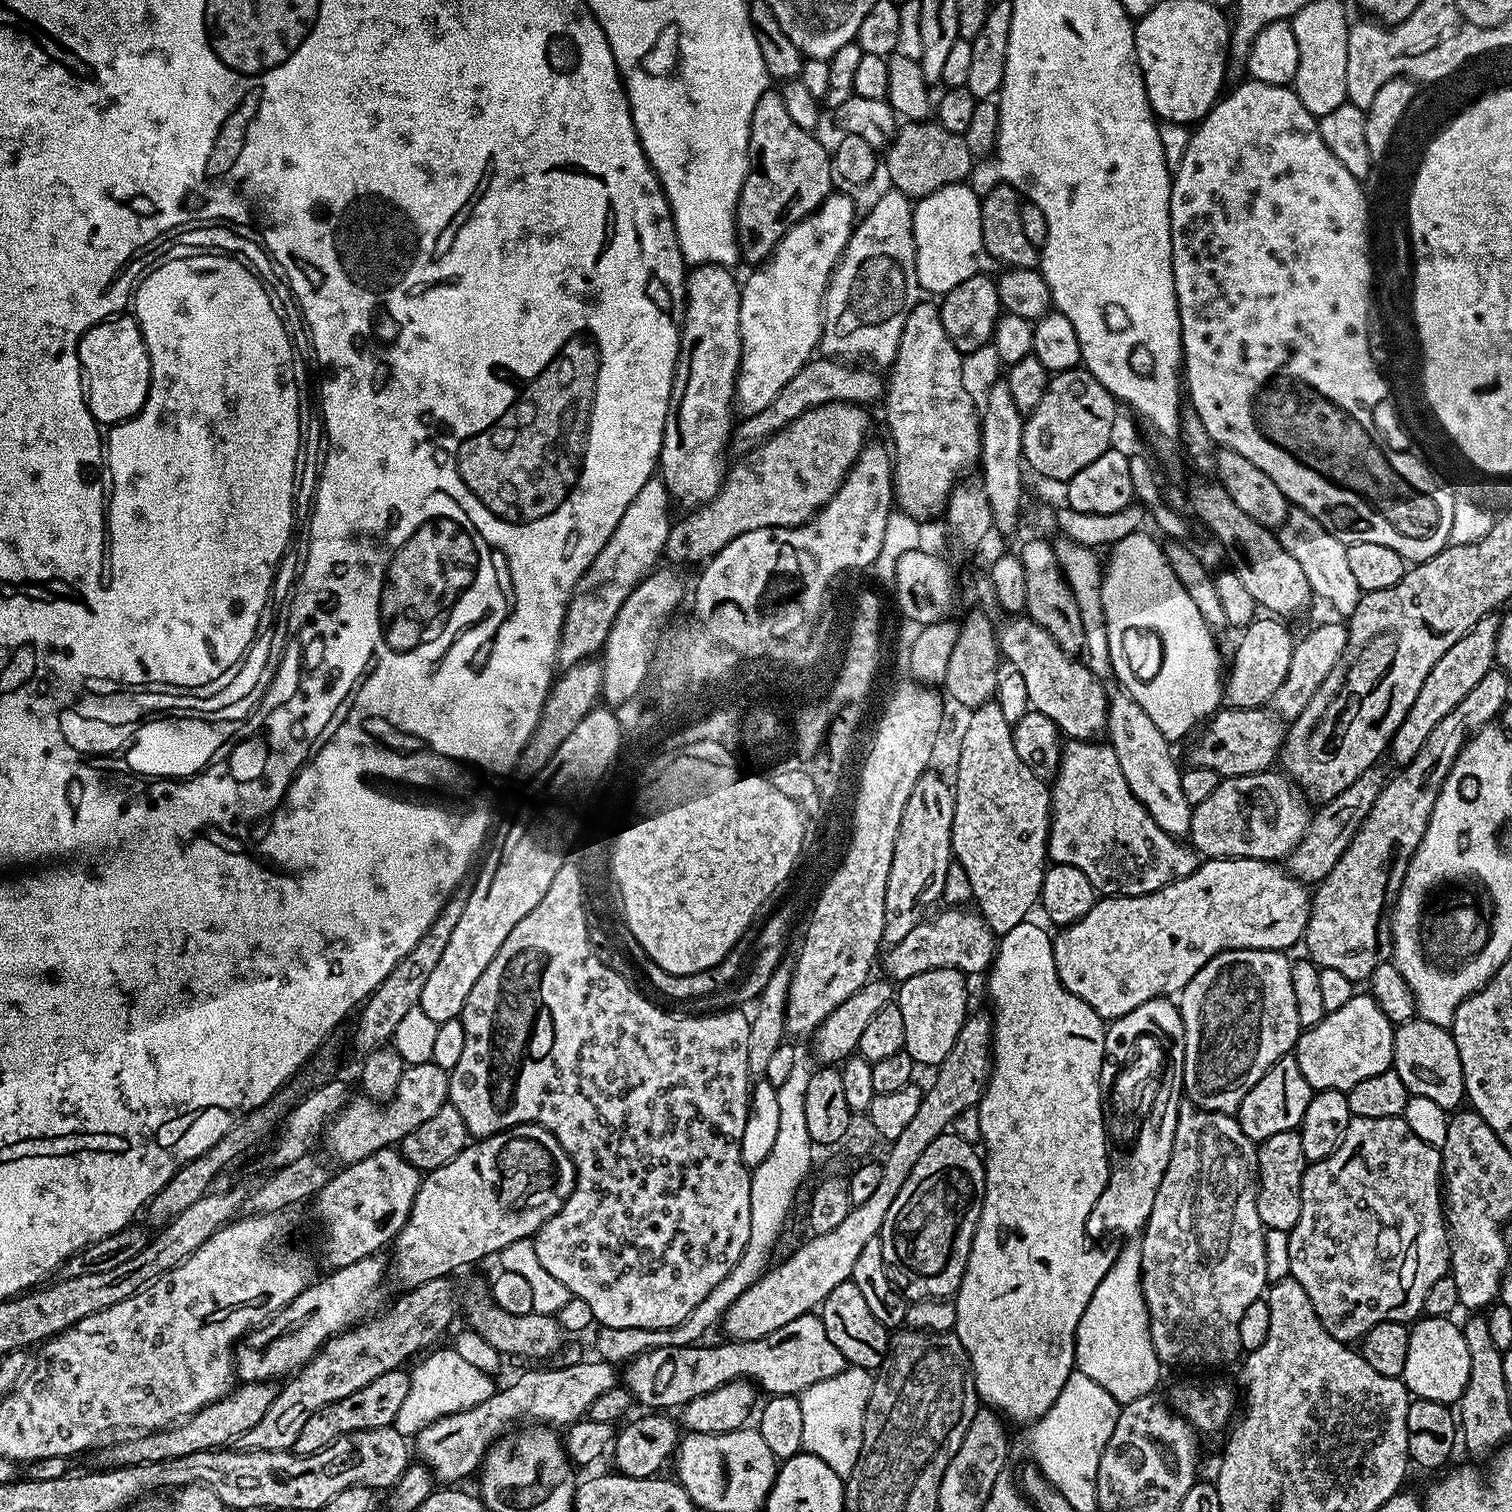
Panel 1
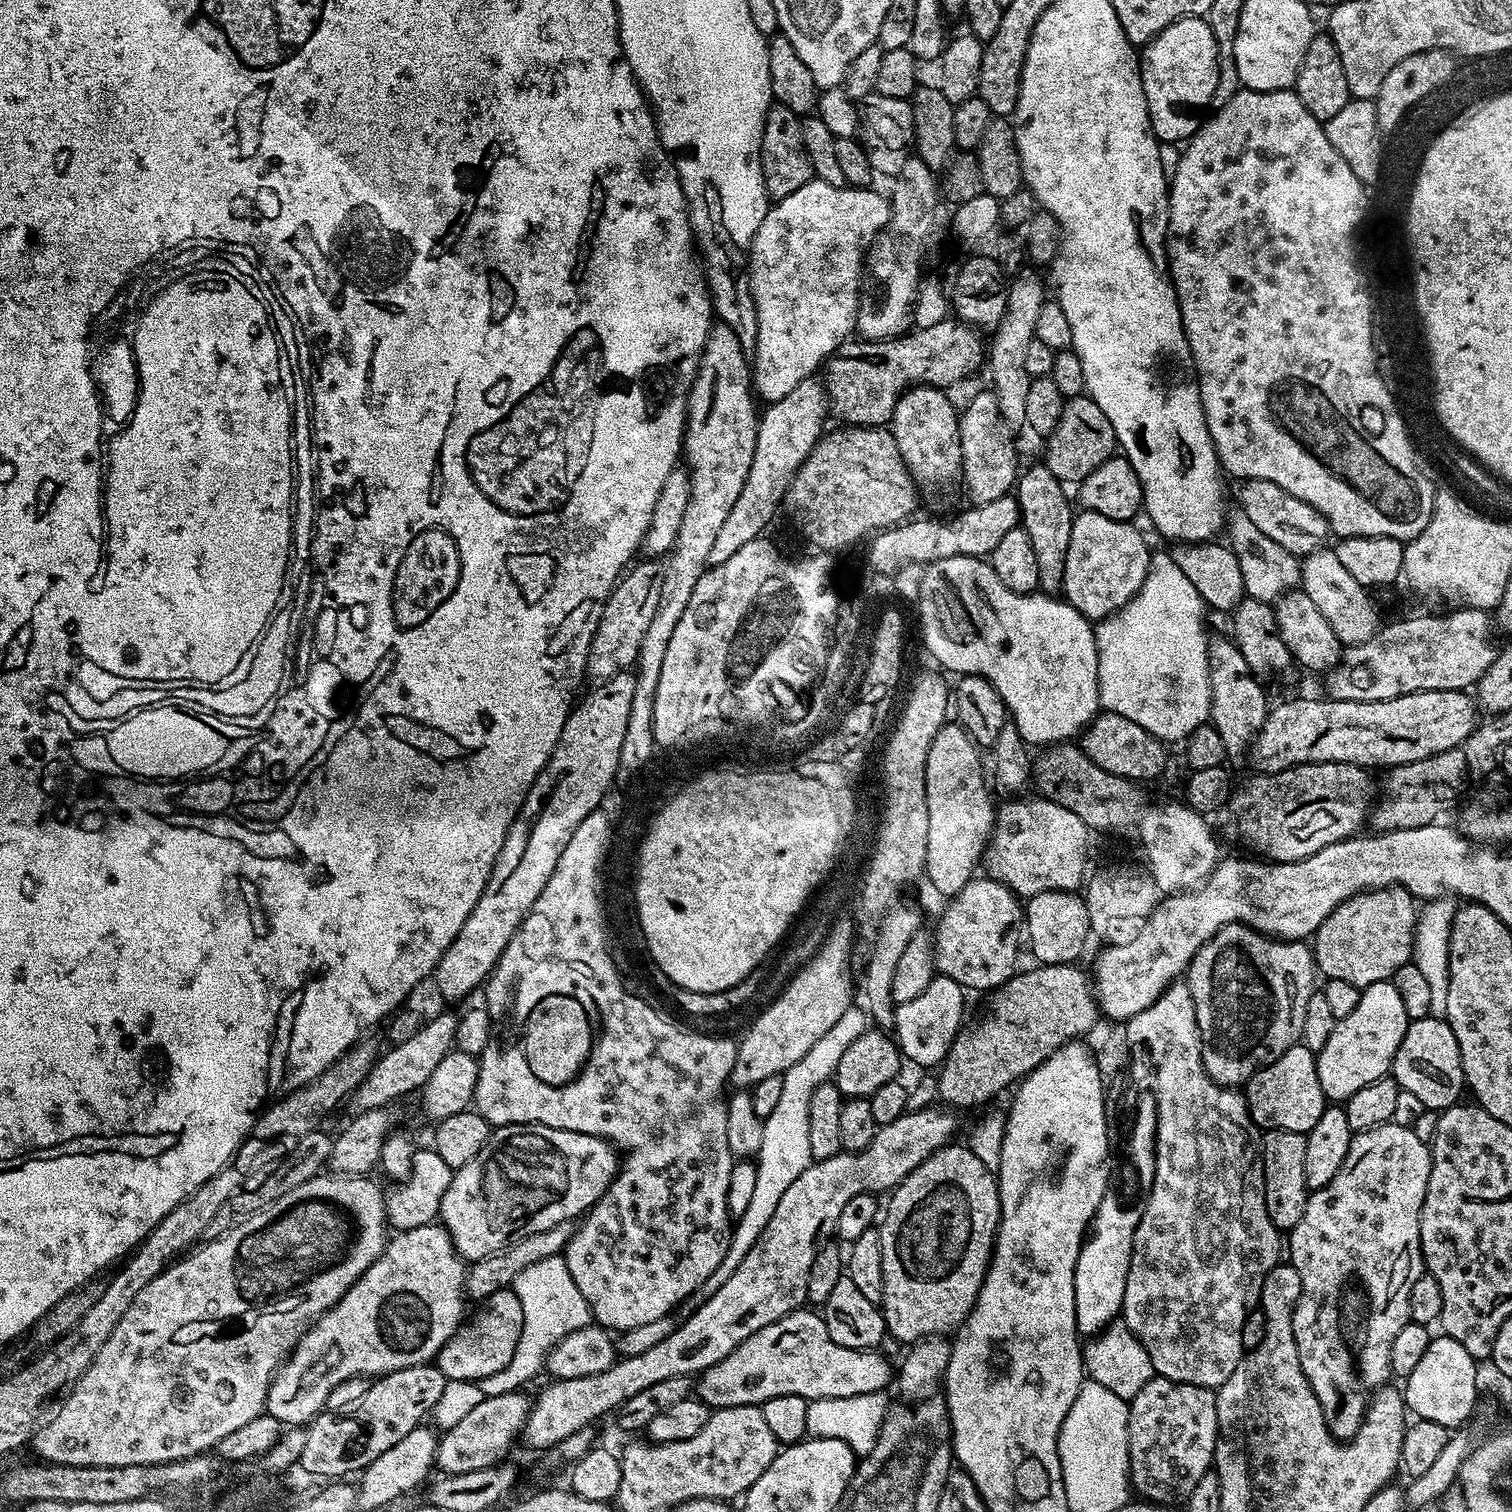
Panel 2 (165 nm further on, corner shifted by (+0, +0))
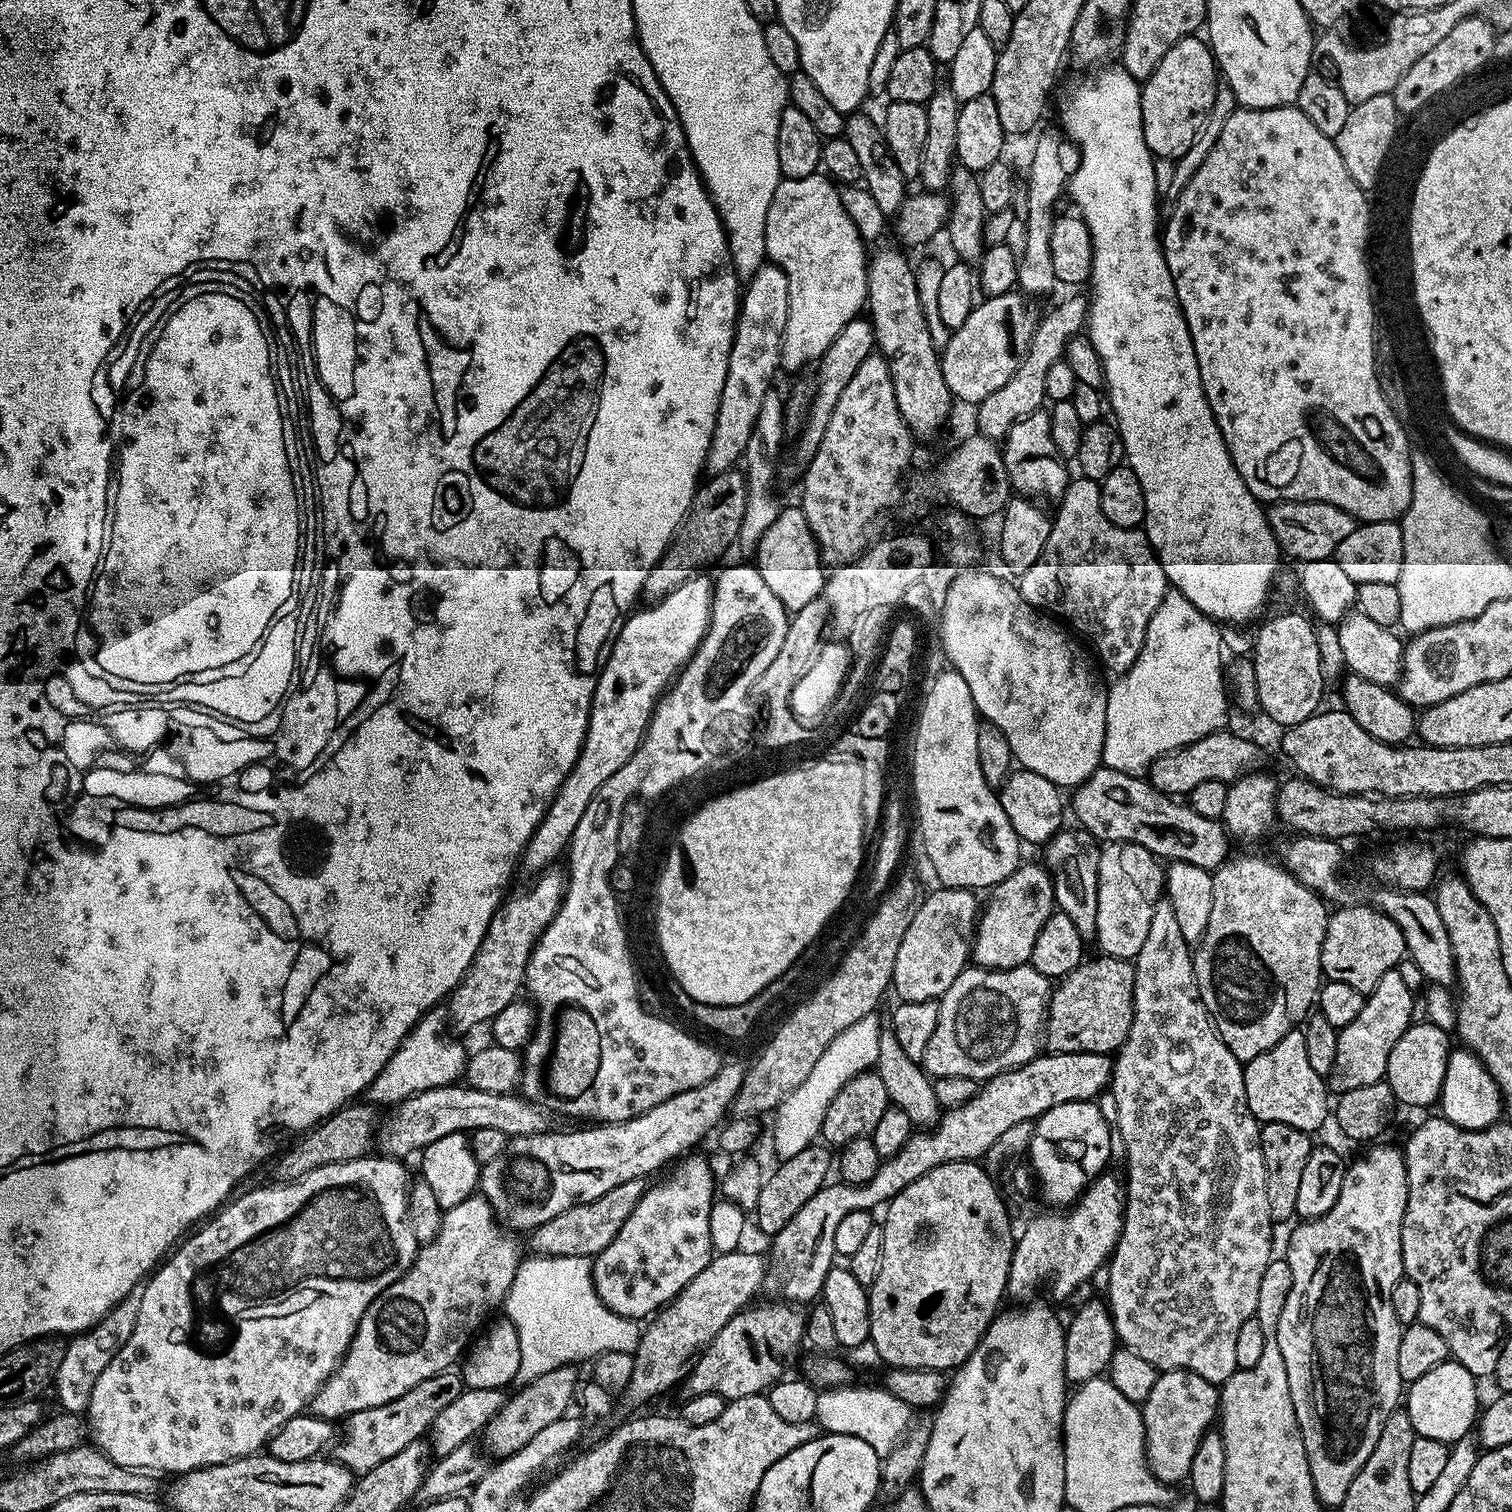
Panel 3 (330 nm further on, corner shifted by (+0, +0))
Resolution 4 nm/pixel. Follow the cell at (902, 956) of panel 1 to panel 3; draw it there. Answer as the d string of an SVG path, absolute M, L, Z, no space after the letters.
M1024 862L1013 867L1009 871L1012 873L1009 876L1007 873L993 887L997 888L993 890L992 897L983 901L970 953L971 959L979 967L1006 970L1031 961L1034 942L1038 942L1038 934L1042 926L1046 926L1046 918L1050 918L1056 908L1052 877L1049 876L1047 867L1037 864Z

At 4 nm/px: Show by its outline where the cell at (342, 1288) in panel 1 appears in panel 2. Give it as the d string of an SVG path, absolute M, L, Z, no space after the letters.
M433 1222L426 1226L418 1226L414 1230L406 1230L405 1232L396 1232L384 1246L384 1252L379 1258L371 1264L363 1274L358 1278L358 1282L354 1282L354 1286L350 1286L350 1290L346 1290L344 1297L332 1308L327 1308L317 1320L313 1320L310 1327L302 1334L302 1338L296 1344L289 1355L288 1359L281 1363L276 1369L276 1375L270 1382L270 1390L268 1397L264 1403L266 1412L273 1415L282 1426L307 1426L319 1412L325 1411L328 1399L332 1396L332 1391L339 1384L344 1384L347 1380L352 1380L355 1376L368 1376L367 1378L375 1378L384 1376L388 1372L394 1370L402 1370L406 1366L418 1366L419 1364L427 1364L433 1361L442 1350L443 1346L455 1334L457 1328L465 1319L464 1304L466 1305L464 1291L464 1278L466 1275L465 1261L461 1260L456 1247L452 1244L452 1239L447 1230L439 1223Z

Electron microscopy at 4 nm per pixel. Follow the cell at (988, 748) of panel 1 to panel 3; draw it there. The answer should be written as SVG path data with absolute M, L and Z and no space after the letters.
M1079 826L1065 827L1056 833L1043 849L1043 863L1052 877L1054 894L1056 895L1056 908L1078 926L1078 934L1085 942L1096 939L1095 918L1098 915L1098 880L1099 856L1101 845L1096 837L1085 832Z

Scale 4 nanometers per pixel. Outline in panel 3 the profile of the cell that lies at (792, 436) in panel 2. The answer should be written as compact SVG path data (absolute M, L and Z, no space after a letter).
M857 318L846 322L846 326L842 326L838 338L830 342L830 350L826 350L826 354L820 357L818 361L820 380L815 381L816 394L812 397L808 420L800 429L798 433L800 441L796 444L796 456L801 462L813 460L816 456L818 446L826 434L826 426L830 422L830 414L834 414L834 406L838 406L838 398L842 398L842 390L846 390L846 385L850 382L850 378L854 378L858 366L862 366L862 362L866 362L866 358L873 355L875 348L876 339L871 319Z

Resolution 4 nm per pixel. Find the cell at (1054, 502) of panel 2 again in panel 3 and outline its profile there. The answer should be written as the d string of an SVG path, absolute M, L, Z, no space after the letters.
M1037 410L1015 423L1002 442L1002 454L1008 483L1015 493L1030 498L1044 496L1053 500L1058 500L1064 495L1070 483L1070 475L1068 476L1065 461L1057 453L1050 435L1047 411Z

